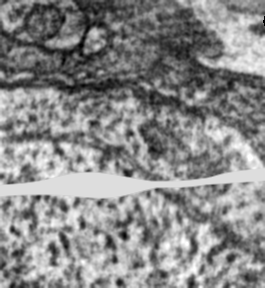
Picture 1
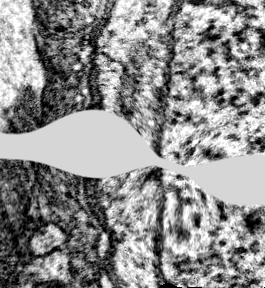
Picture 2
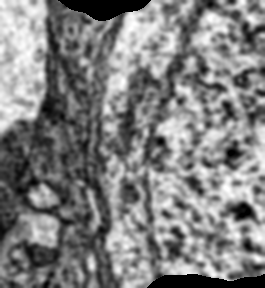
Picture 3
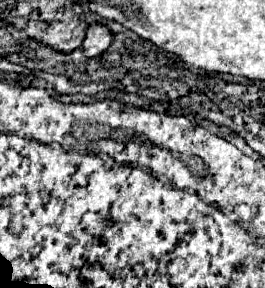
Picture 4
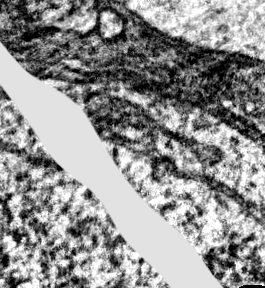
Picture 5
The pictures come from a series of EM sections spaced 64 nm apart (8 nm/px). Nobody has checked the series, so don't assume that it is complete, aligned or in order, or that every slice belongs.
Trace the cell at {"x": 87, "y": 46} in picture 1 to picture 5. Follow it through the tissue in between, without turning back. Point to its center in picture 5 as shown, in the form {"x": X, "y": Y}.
{"x": 111, "y": 24}

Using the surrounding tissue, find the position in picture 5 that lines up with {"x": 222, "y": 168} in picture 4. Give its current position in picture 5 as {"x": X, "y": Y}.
{"x": 233, "y": 157}

